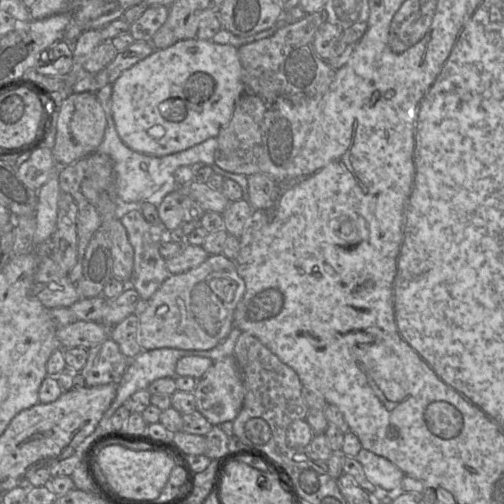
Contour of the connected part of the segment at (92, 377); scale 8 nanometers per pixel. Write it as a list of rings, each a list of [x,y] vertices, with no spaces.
[[[111,338],[88,349],[88,358],[80,371],[86,386],[118,384],[125,373],[129,359]]]

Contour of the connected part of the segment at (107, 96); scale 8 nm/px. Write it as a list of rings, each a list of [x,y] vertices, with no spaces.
[[[83,74],[82,77],[74,84],[72,88],[73,93],[93,92],[96,94],[105,115],[106,115],[106,129],[102,143],[98,147],[98,152],[104,153],[110,157],[114,169],[114,187],[115,197],[123,202],[142,203],[148,201],[154,204],[157,208],[162,199],[172,190],[178,186],[173,183],[174,172],[182,166],[192,166],[195,163],[203,163],[213,169],[213,171],[224,178],[236,181],[243,191],[243,196],[246,198],[248,193],[248,179],[245,175],[234,174],[219,168],[214,161],[214,153],[217,148],[217,139],[209,138],[202,143],[199,143],[186,150],[169,154],[166,156],[155,157],[136,152],[126,146],[118,135],[116,130],[112,112],[111,112],[111,98],[112,85],[106,85],[98,90],[98,84],[95,81],[95,74]]]

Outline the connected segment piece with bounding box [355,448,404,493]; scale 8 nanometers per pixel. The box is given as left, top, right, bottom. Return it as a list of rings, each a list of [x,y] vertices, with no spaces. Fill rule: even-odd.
[[[362,448],[355,458],[361,463],[368,480],[387,493],[400,491],[404,473],[392,462]]]

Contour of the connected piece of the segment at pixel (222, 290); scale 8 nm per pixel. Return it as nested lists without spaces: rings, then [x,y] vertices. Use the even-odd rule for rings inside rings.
[[[222,253],[209,255],[196,268],[170,274],[152,297],[142,302],[137,313],[139,345],[142,350],[211,350],[221,343],[234,327],[234,312],[245,290],[239,266]]]

